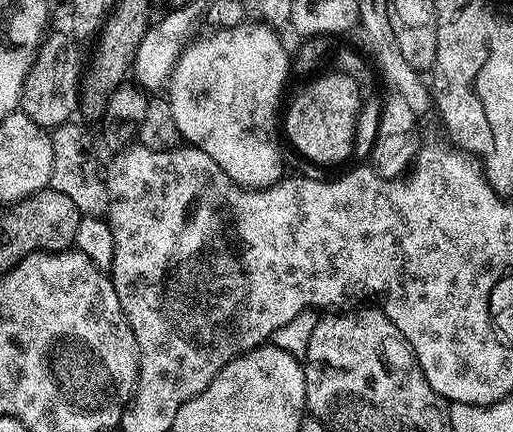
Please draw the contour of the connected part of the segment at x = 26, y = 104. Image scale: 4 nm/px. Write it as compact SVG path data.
M49 34L45 38L40 54L36 56L24 92L20 94L20 107L39 127L53 129L69 122L76 111L76 90L80 87L80 71L72 56L73 40L67 34Z

